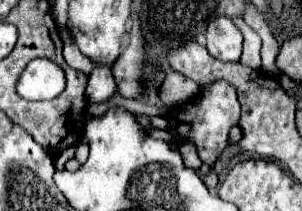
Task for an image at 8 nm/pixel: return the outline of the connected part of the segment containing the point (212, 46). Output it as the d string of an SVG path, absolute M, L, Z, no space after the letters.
M217 17L207 27L207 51L219 61L241 59L243 35L229 17Z

